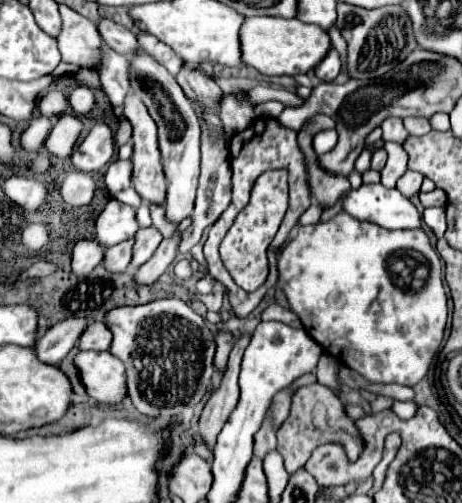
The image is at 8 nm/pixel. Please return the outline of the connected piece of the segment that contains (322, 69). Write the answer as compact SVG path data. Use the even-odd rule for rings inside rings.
M331 50L331 52L325 56L325 60L315 68L317 78L323 80L323 82L333 82L339 72L341 72L341 64L337 62L337 52L335 52L335 50Z

